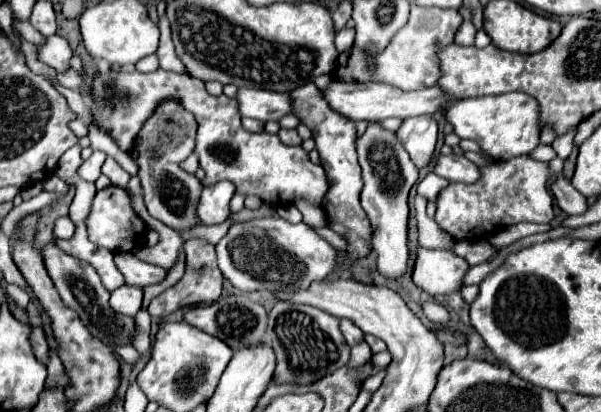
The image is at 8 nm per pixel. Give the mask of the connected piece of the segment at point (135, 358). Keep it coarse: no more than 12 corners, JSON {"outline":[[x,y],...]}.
{"outline":[[119,346],[119,354],[125,362],[137,364],[141,360],[133,346]]}

